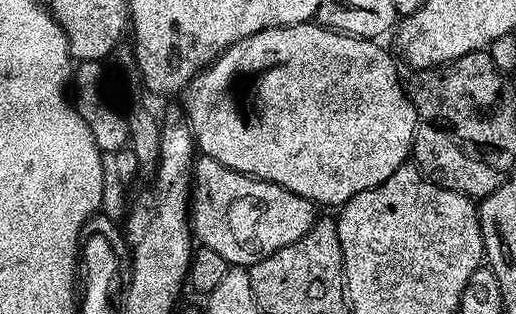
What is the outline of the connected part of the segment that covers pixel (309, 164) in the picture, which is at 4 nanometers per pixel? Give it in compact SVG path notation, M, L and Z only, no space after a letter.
M313 20L300 22L294 26L272 26L231 44L222 54L217 55L206 69L200 70L183 91L186 114L184 117L187 119L189 129L193 131L196 149L204 157L219 160L219 164L235 172L250 174L253 178L262 178L265 182L279 184L303 196L308 202L318 207L340 208L355 196L359 196L359 192L367 192L383 184L383 180L387 180L391 172L406 165L413 148L413 137L417 131L419 119L417 109L413 107L413 101L409 98L406 87L402 83L401 86L397 83L398 63L394 55L392 53L389 55L383 47L377 45L381 44L368 38L355 38L352 34L342 34Z

